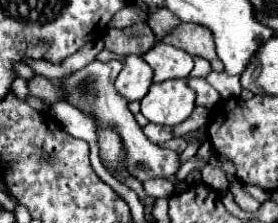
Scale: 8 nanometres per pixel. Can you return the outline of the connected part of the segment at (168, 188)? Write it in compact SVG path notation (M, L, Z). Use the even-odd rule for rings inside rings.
M153 179L153 181L149 181L149 183L143 183L143 189L145 189L147 195L151 195L151 197L155 197L155 199L159 199L159 197L169 197L169 195L175 191L175 187L173 187L167 179Z

